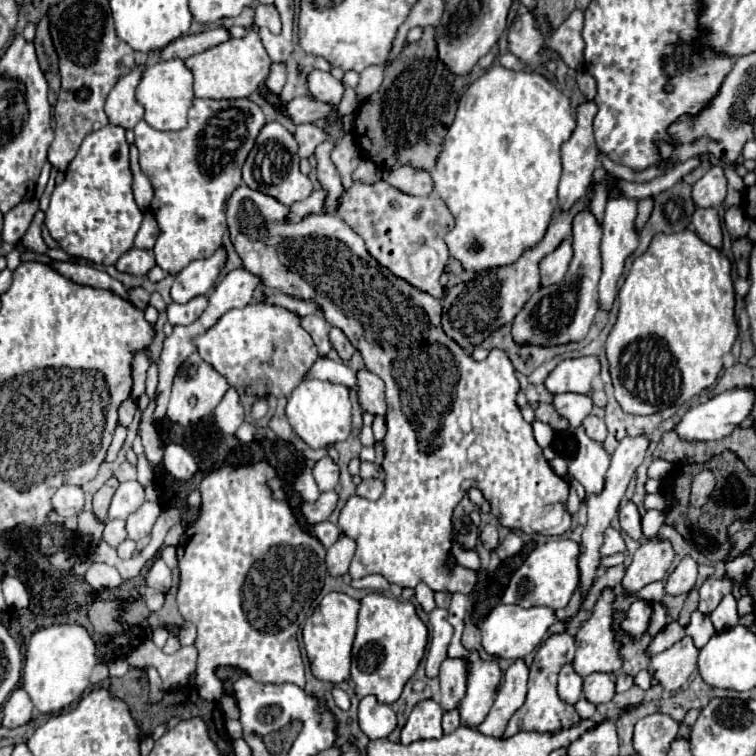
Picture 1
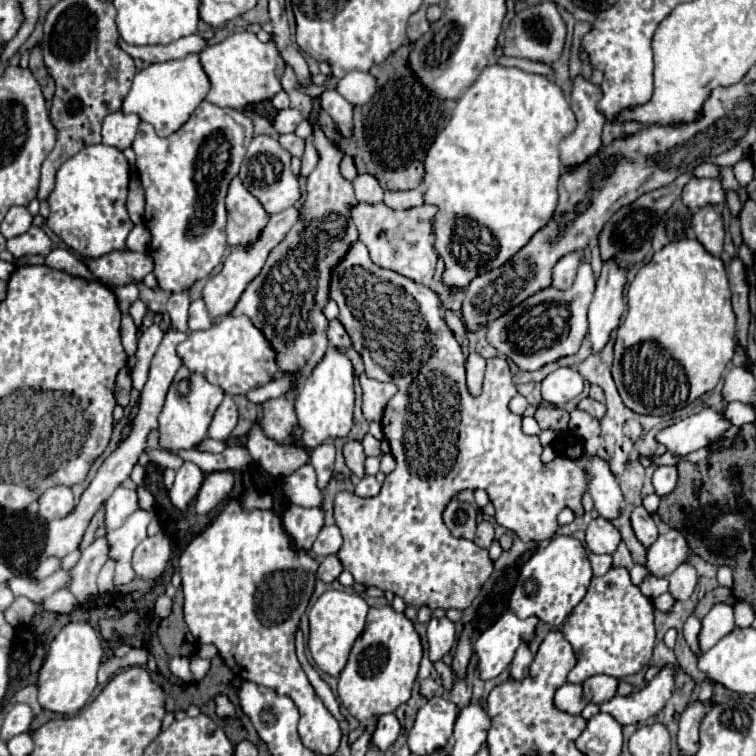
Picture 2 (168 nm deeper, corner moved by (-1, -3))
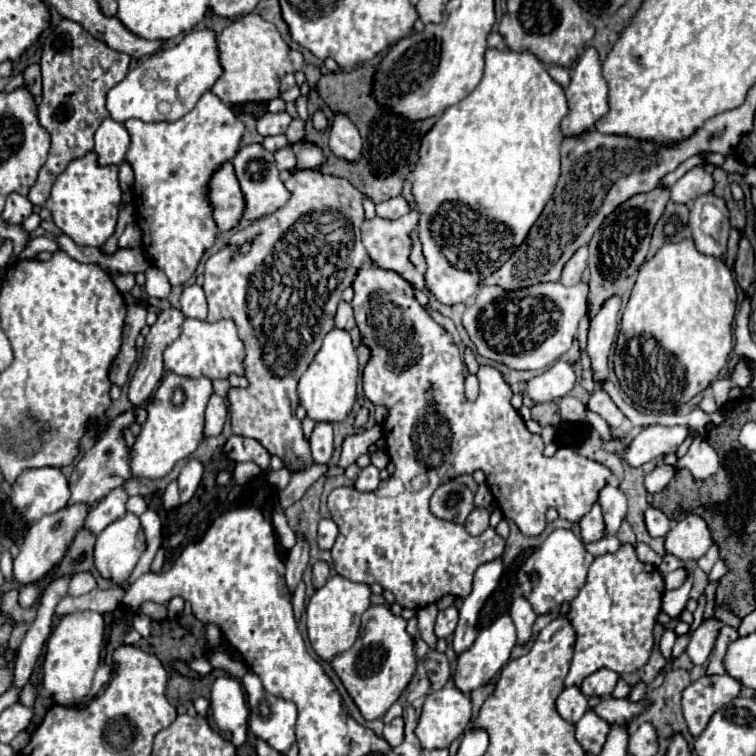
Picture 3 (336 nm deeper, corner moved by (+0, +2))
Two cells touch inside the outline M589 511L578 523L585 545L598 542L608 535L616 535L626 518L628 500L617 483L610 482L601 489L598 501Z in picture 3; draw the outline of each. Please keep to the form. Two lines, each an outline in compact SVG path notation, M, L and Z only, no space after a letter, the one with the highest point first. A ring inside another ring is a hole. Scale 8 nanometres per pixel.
M610 482L604 485L598 495L599 507L605 521L607 535L616 535L626 518L628 500L617 483Z
M598 501L593 503L593 507L589 511L578 523L581 529L580 537L585 545L598 542L608 536Z

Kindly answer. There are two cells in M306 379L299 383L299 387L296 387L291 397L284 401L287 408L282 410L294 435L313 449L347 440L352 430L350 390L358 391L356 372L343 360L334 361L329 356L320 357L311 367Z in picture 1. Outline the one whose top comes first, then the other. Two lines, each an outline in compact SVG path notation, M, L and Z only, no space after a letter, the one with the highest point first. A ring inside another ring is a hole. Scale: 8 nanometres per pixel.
M329 356L320 357L311 367L306 379L342 384L349 390L358 391L356 372L345 361L334 361Z
M306 380L299 383L291 397L284 401L286 415L294 435L298 436L309 448L318 449L347 440L351 435L352 403L350 390L345 385L328 381Z

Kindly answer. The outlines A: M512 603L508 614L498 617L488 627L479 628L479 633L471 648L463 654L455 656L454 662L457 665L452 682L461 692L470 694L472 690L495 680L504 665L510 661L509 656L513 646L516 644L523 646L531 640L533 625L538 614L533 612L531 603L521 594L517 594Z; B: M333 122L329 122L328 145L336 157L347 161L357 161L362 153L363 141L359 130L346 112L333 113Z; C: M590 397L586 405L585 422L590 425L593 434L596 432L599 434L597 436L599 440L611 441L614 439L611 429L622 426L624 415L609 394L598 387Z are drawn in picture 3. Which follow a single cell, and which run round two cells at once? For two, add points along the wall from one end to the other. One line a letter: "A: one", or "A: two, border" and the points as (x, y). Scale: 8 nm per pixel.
A: two, border (509, 613), (514, 628), (518, 643)
B: one
C: two, border (587, 408), (594, 411), (611, 428)

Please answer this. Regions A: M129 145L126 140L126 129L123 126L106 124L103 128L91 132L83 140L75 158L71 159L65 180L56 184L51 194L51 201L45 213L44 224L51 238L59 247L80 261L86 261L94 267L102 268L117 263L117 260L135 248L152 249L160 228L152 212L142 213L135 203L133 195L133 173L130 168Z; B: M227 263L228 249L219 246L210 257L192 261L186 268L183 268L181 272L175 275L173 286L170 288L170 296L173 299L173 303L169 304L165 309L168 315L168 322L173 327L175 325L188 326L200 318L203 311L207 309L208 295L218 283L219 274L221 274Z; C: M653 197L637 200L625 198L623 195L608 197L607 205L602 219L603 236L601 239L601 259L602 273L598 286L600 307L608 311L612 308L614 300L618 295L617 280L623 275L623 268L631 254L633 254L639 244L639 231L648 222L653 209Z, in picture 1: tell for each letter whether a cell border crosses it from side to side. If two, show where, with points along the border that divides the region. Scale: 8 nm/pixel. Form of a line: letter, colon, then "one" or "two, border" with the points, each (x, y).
A: two, border (144, 213), (138, 230), (134, 235), (134, 246)
B: two, border (207, 295), (195, 295), (183, 303), (173, 303)
C: two, border (638, 200), (634, 222), (638, 231)

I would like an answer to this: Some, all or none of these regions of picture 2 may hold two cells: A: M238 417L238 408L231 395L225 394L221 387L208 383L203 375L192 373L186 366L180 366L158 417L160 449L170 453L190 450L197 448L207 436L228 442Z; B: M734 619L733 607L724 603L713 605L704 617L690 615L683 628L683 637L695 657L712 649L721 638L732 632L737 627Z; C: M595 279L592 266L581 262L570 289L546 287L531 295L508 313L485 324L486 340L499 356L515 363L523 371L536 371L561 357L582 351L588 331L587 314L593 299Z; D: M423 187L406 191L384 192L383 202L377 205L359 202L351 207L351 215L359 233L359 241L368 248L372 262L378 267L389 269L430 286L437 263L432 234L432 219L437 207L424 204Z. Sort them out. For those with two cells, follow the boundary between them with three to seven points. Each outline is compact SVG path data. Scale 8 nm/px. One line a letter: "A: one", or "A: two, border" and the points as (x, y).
A: two, border (225, 394), (213, 412), (206, 432), (207, 435)
B: two, border (700, 618), (697, 643), (702, 653)
C: one
D: two, border (383, 201), (387, 206), (395, 209), (410, 208), (423, 204)

